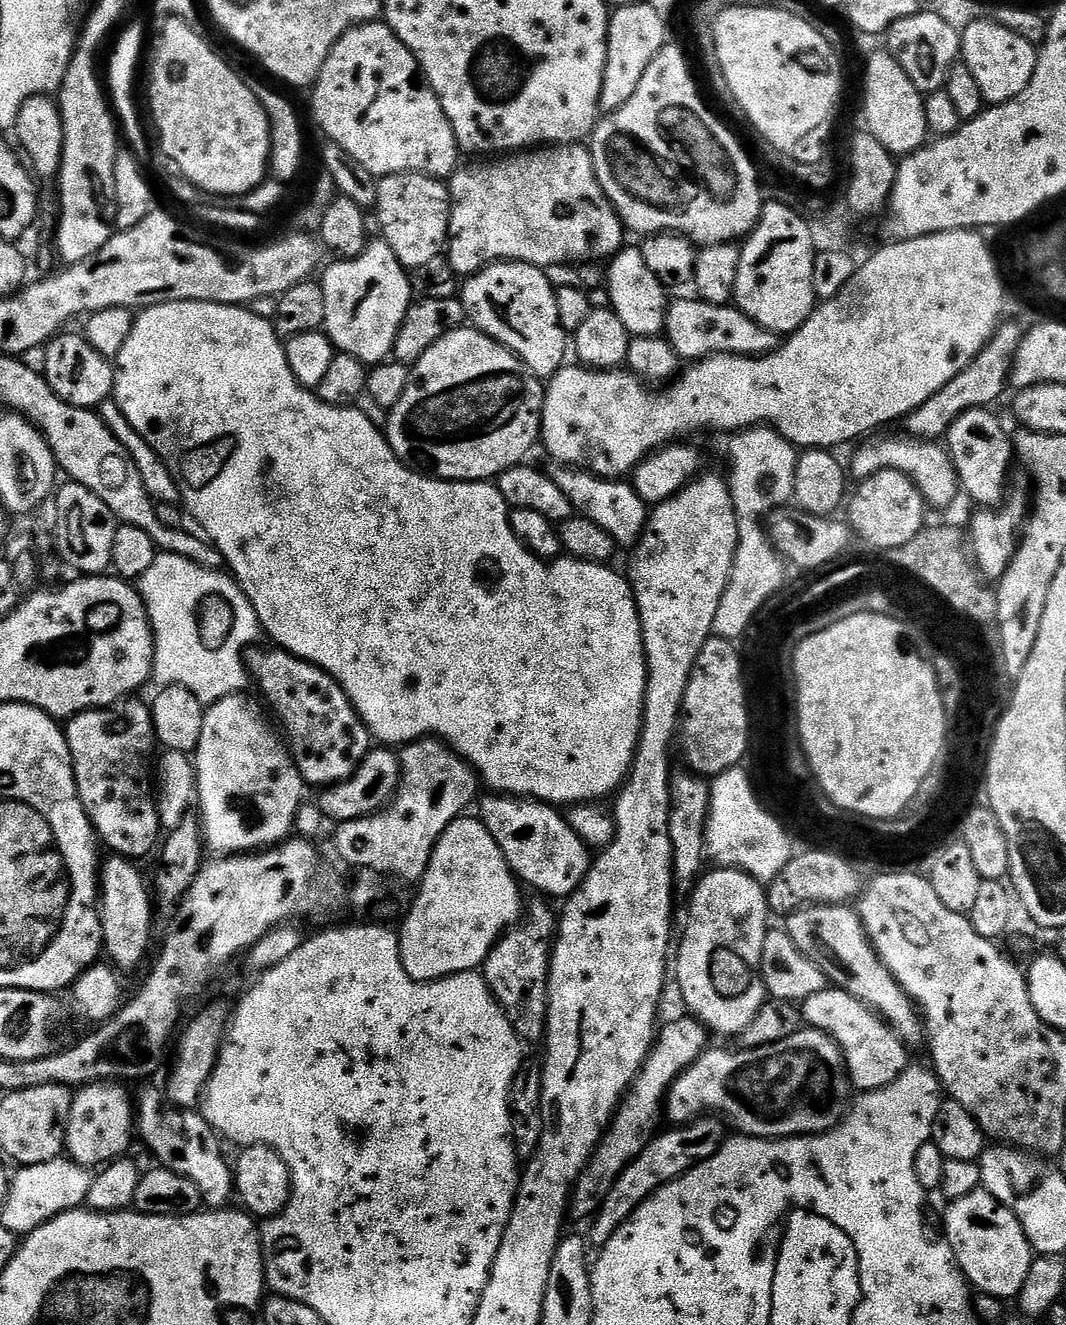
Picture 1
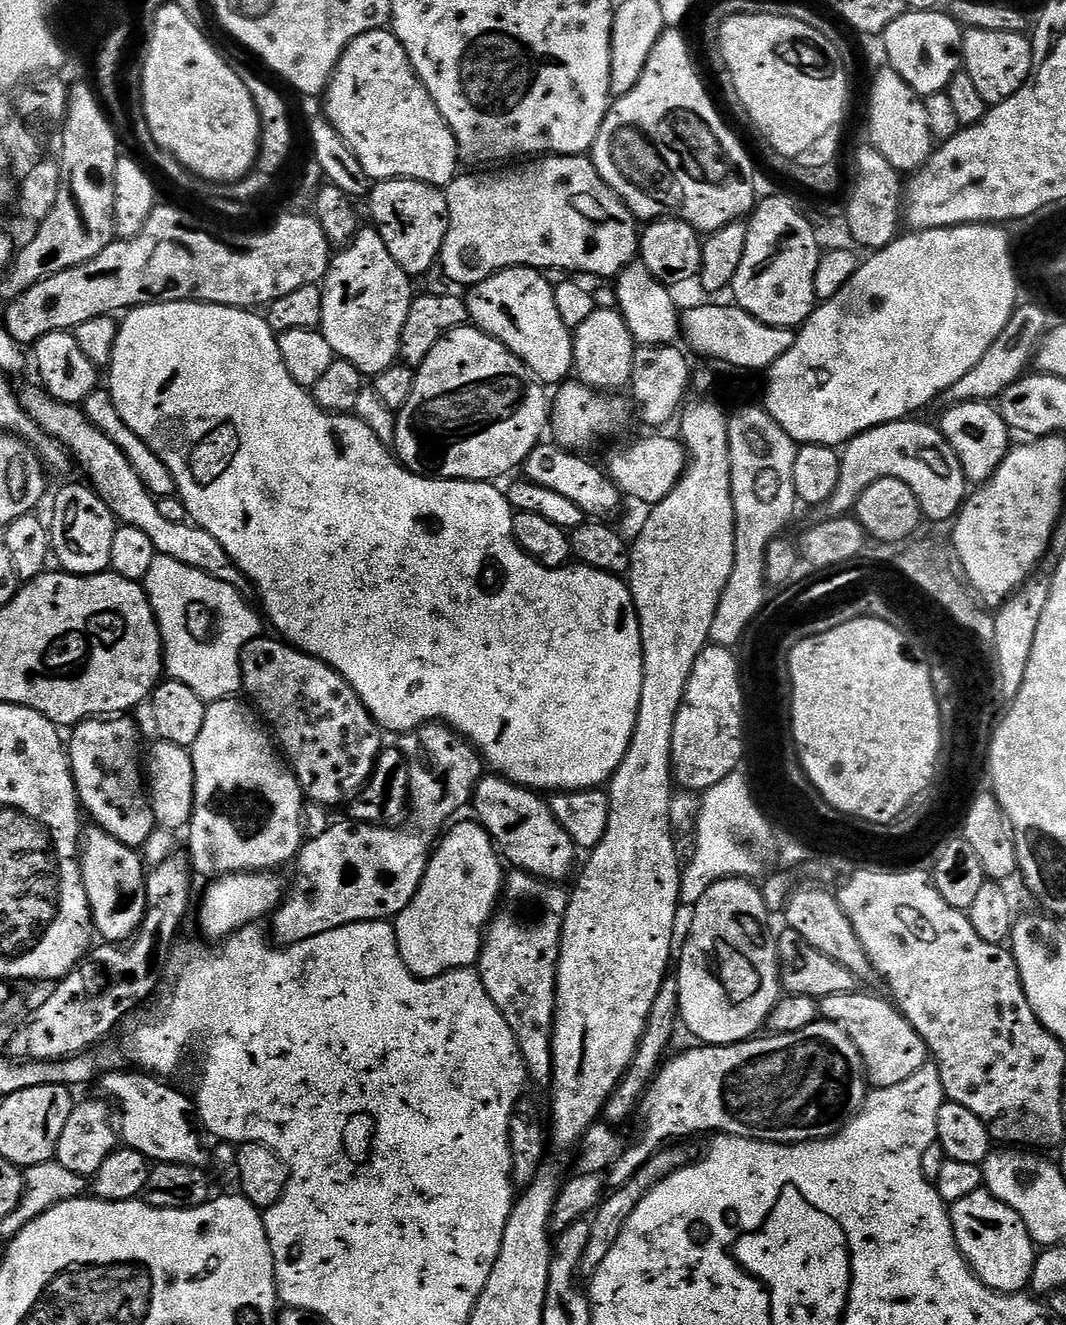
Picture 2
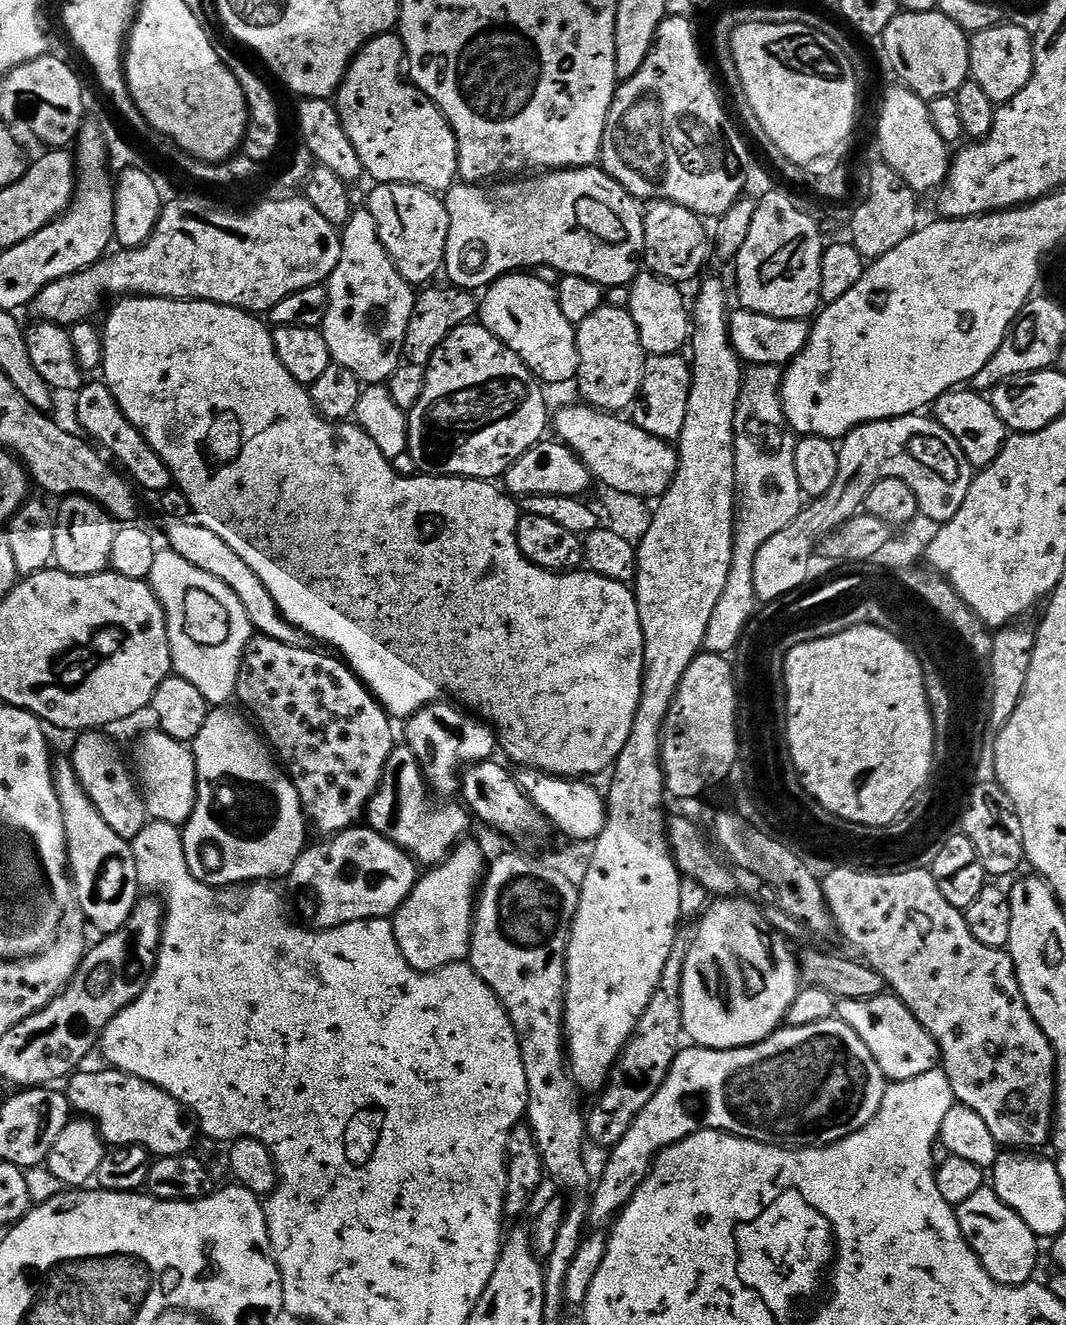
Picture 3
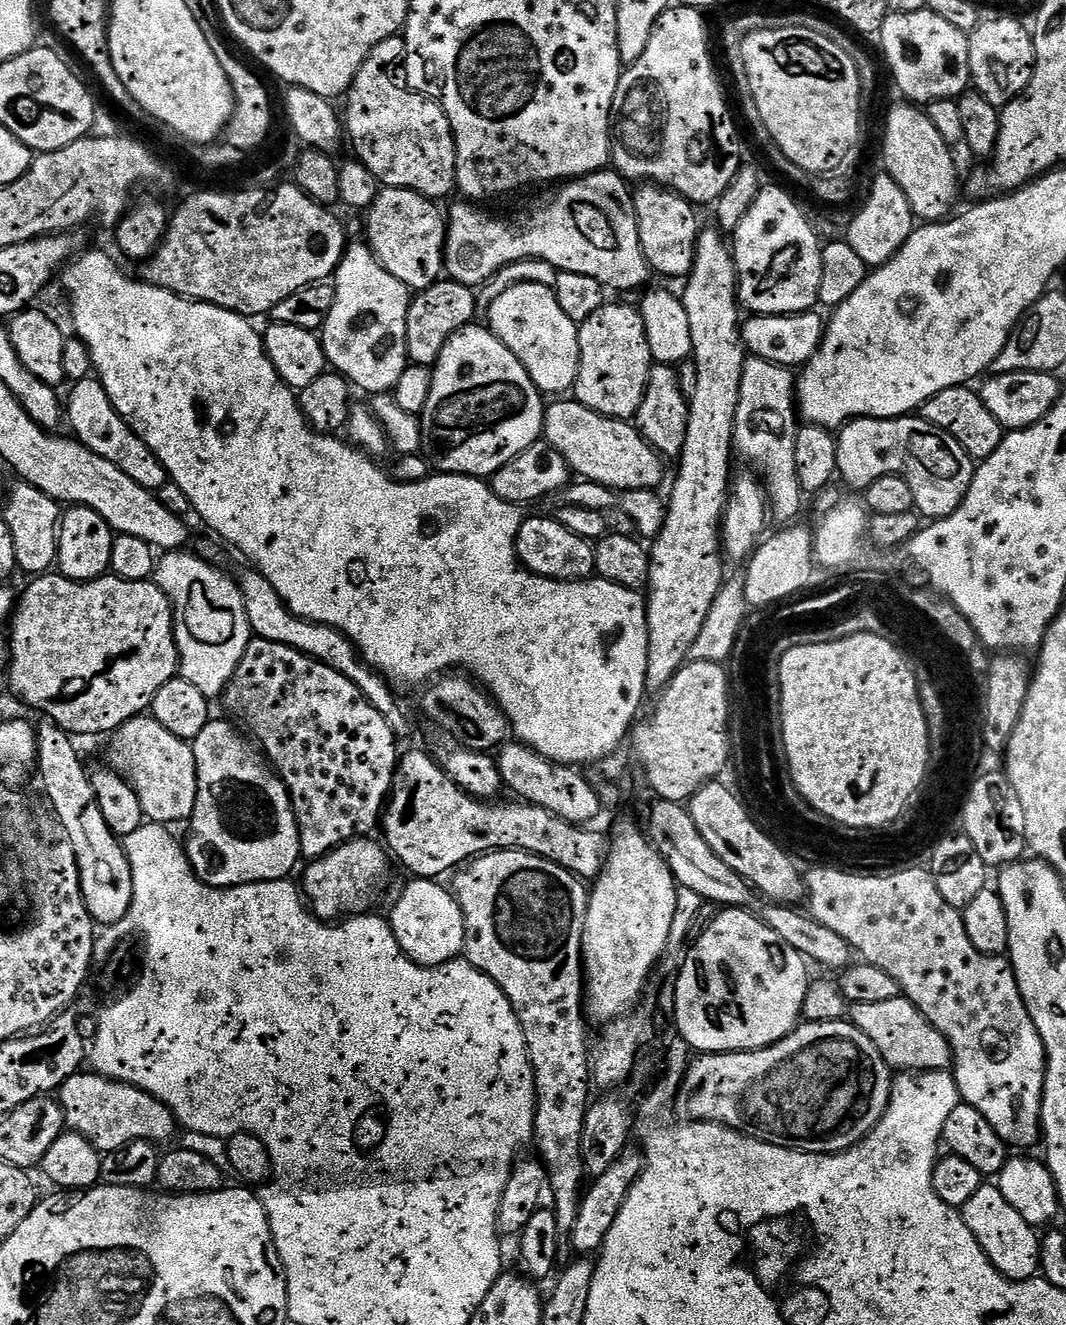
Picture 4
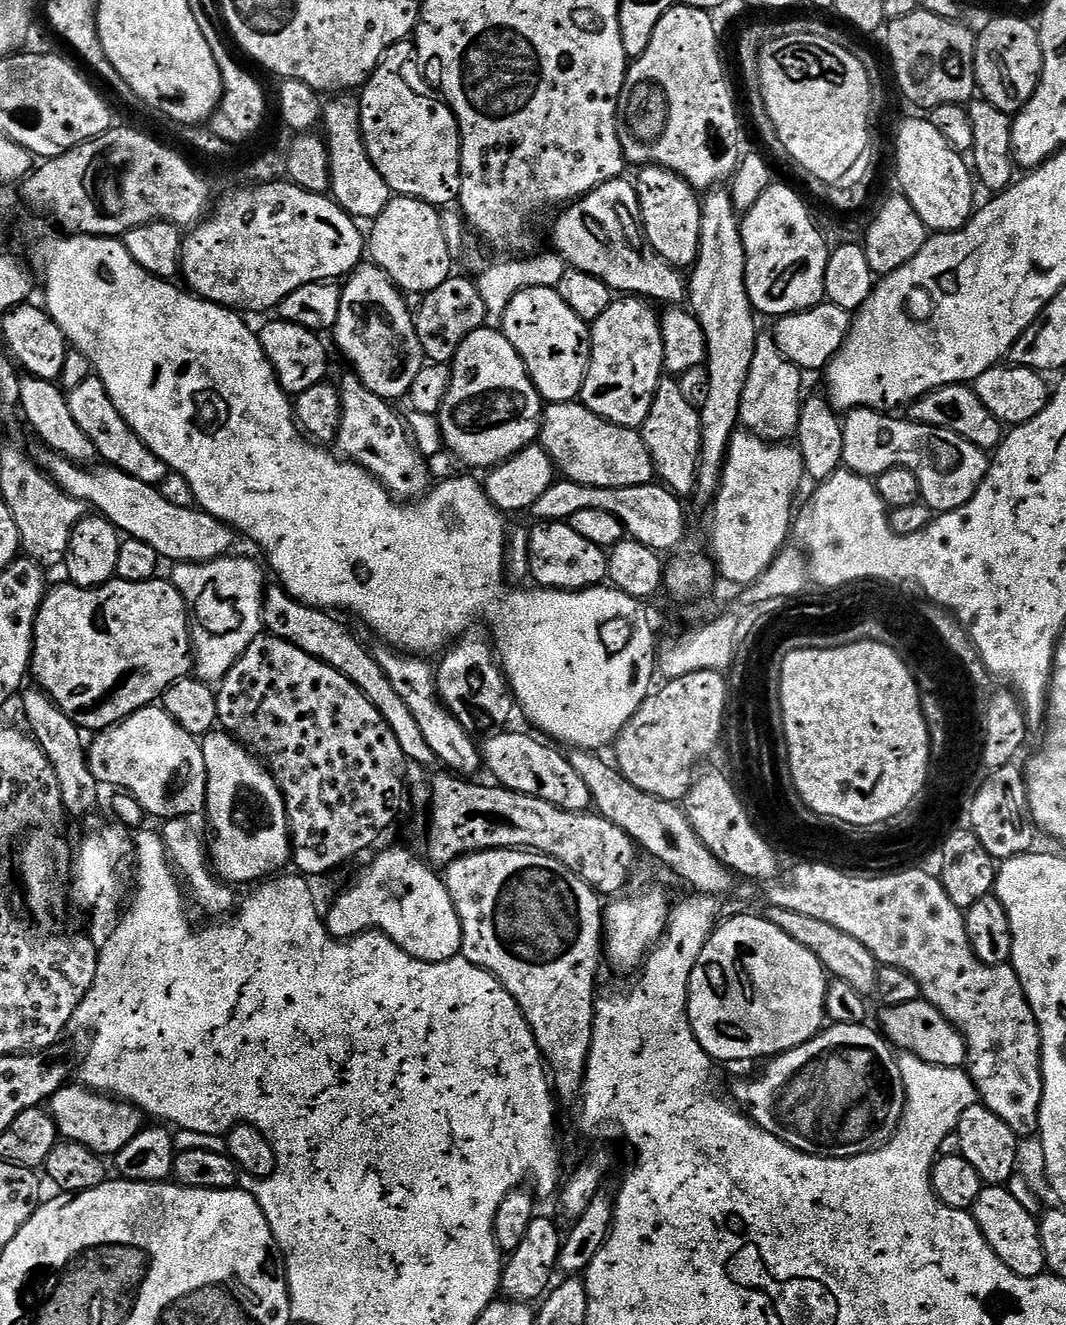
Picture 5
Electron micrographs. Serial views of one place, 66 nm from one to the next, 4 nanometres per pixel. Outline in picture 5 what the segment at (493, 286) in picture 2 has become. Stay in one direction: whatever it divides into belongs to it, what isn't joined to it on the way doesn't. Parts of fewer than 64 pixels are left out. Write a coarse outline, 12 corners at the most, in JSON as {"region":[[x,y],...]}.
{"region":[[555,288],[524,289],[502,331],[541,401],[579,397],[590,324]]}

